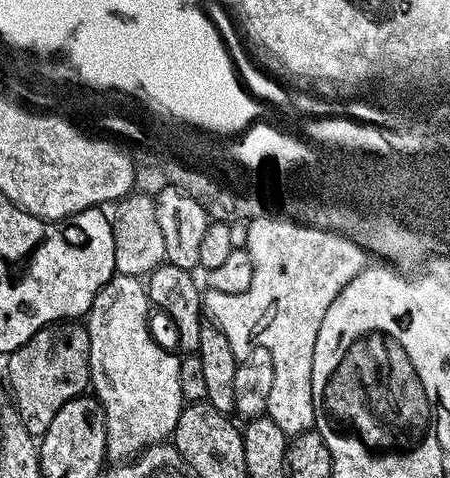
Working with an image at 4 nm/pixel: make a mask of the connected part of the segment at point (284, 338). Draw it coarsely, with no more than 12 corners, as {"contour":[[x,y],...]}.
{"contour":[[255,218],[253,285],[214,293],[235,355],[272,354],[294,437],[315,425],[311,347],[369,255],[345,236]]}

